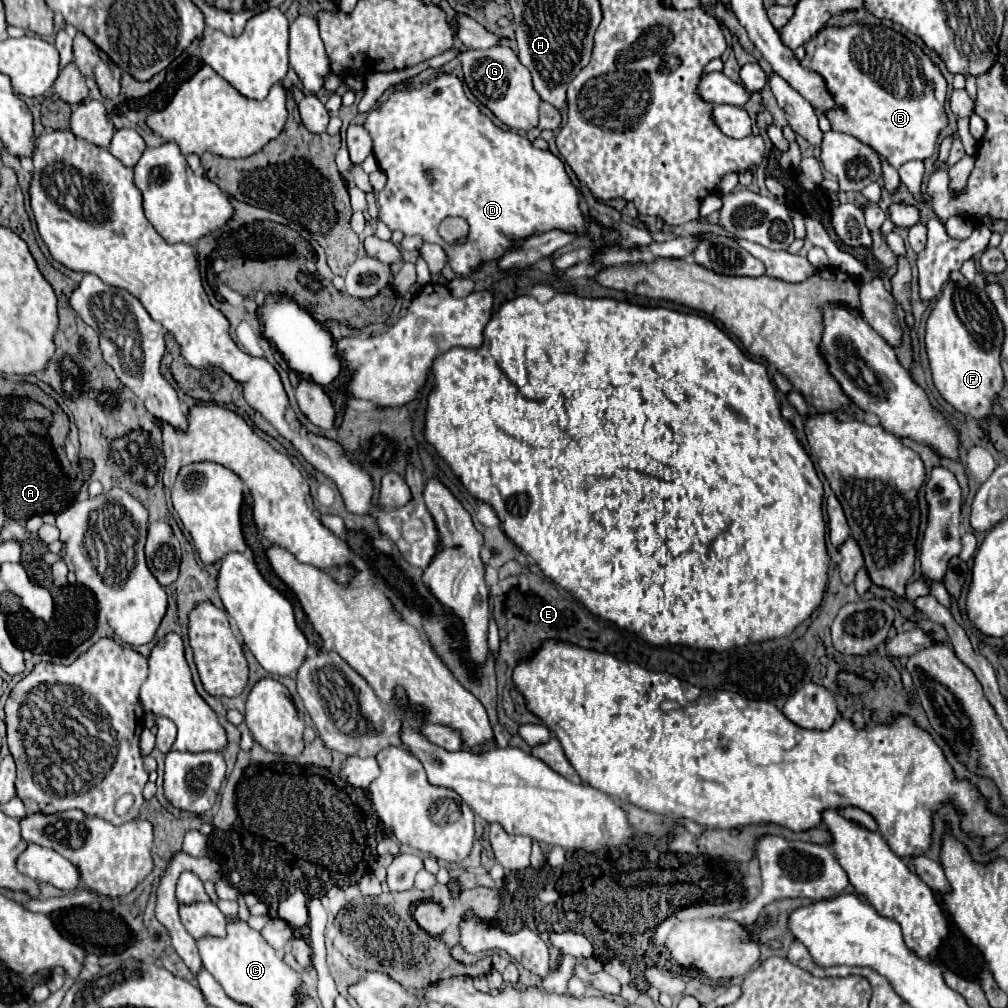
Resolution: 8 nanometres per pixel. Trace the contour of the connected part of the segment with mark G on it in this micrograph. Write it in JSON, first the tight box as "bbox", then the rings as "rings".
{"bbox":[460,46,540,130],"rings":[[[494,46],[488,50],[464,50],[460,54],[464,82],[470,92],[484,104],[488,110],[506,126],[514,130],[530,130],[538,126],[538,106],[540,96],[532,88],[532,76],[526,66],[518,60],[518,56],[508,46]]]}

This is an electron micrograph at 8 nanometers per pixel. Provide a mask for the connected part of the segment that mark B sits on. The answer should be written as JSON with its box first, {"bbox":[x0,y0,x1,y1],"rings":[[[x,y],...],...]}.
{"bbox":[802,24,948,168],"rings":[[[856,24],[846,28],[826,28],[806,44],[806,58],[802,60],[802,66],[822,74],[834,100],[844,106],[844,110],[832,110],[826,114],[832,122],[832,130],[856,136],[860,142],[886,156],[894,168],[900,168],[908,160],[926,160],[934,156],[938,136],[948,126],[944,112],[946,80],[916,42],[886,26]]]}

